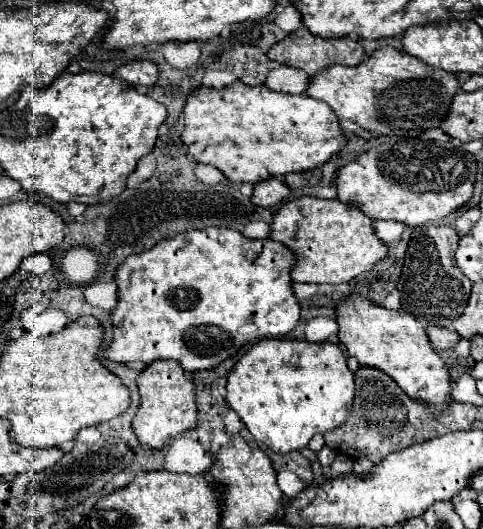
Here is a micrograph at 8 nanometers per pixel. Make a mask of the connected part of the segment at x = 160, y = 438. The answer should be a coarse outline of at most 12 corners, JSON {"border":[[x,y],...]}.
{"border":[[172,359],[138,377],[132,427],[164,449],[198,427],[196,385]]}

